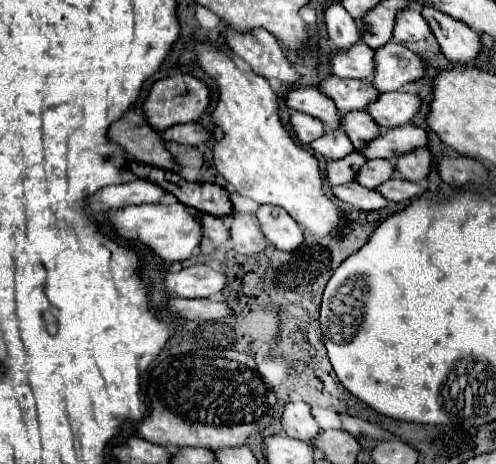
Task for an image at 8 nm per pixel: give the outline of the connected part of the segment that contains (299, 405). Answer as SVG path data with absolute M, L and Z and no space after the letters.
M301 400L285 404L281 412L281 430L287 436L303 442L311 442L321 432L321 428L311 416L311 408Z

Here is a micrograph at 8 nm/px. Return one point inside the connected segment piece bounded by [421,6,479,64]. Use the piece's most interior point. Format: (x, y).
(459, 43)

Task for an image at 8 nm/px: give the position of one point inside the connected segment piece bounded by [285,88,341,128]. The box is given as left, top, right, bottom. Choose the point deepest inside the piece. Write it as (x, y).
(308, 100)

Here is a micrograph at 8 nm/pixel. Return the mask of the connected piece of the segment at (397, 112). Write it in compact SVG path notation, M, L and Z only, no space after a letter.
M383 92L377 102L369 102L367 114L377 120L383 128L403 126L409 124L411 118L417 114L421 100L415 94L405 92Z

